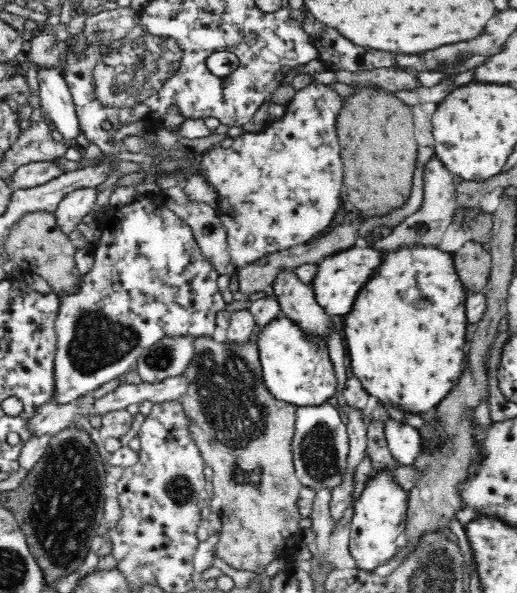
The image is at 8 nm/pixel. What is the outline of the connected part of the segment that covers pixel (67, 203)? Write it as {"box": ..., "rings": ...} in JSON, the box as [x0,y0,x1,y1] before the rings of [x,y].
{"box":[53,187,98,234],"rings":[[[96,187],[76,190],[66,194],[53,213],[56,225],[64,234],[76,232],[78,224],[83,224],[82,219],[95,210],[95,200],[98,196]]]}

